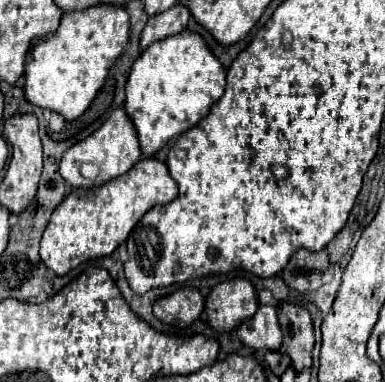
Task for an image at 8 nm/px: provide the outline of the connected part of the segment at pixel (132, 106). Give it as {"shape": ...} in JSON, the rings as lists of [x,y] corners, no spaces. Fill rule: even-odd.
{"shape":[[[181,31],[179,35],[173,35],[171,39],[165,39],[163,43],[153,43],[139,55],[139,59],[131,67],[131,75],[127,79],[125,91],[127,91],[127,99],[123,109],[137,131],[139,147],[145,157],[153,157],[169,139],[195,127],[209,113],[211,105],[225,91],[225,69],[209,51],[201,35],[191,31]]]}

